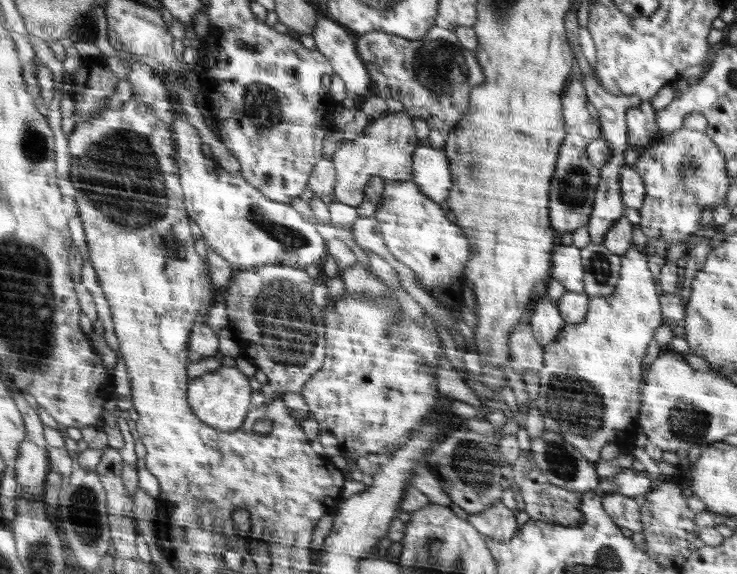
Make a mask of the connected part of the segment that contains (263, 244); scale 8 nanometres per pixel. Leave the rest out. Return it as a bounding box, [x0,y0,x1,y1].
[172,108,326,270]

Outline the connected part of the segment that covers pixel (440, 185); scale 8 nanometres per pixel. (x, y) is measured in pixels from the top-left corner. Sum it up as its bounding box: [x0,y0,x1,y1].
[413,141,452,202]

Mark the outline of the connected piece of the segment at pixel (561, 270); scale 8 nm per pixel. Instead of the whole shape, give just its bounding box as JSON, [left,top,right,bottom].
[552,244,585,292]

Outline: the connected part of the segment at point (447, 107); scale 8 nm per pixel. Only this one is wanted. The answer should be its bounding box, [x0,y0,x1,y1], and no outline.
[354,24,487,134]

